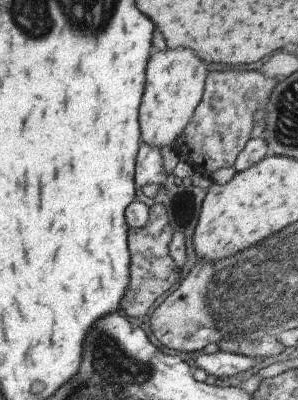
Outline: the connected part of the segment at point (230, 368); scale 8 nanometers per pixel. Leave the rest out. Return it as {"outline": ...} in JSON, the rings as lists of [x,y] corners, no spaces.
{"outline":[[[219,350],[212,355],[202,353],[194,362],[197,369],[201,369],[208,375],[217,376],[218,379],[227,379],[231,376],[239,376],[240,372],[249,370],[262,361],[257,357],[236,355]]]}

